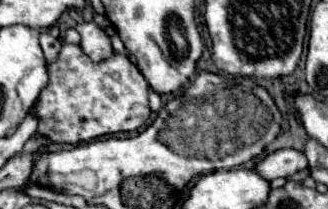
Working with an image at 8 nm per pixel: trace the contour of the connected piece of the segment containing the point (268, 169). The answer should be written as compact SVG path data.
M279 149L275 153L269 153L253 167L255 173L259 173L263 179L269 181L277 177L289 177L303 169L307 169L307 159L303 151L295 151L295 149Z

